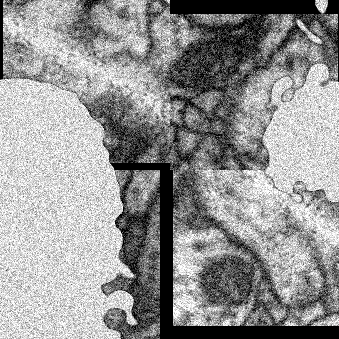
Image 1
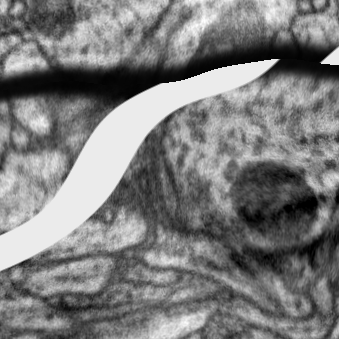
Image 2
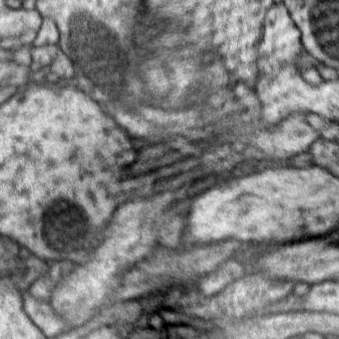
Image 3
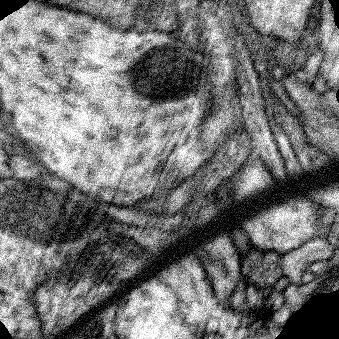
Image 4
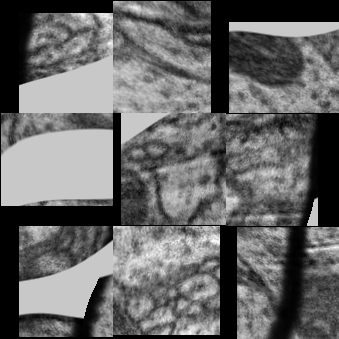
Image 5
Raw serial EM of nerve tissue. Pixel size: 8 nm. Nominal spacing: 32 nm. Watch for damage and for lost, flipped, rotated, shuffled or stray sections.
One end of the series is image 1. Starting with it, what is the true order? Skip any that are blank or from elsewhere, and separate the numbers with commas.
1, 3, 4, 5, 2

